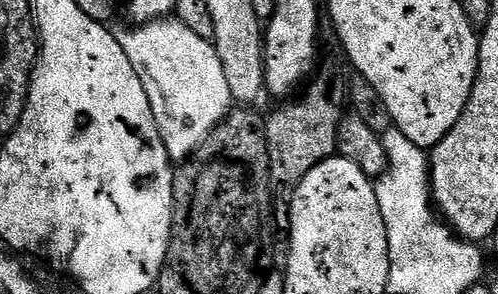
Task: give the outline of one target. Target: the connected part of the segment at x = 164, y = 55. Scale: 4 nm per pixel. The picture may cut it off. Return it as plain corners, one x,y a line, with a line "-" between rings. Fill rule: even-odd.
174,18
150,20
134,30
118,33
121,50
129,54
129,62
133,62
133,70
137,70
137,78
149,94
165,150
172,161
186,161
233,107
221,58
217,58
212,41
193,34
189,26

